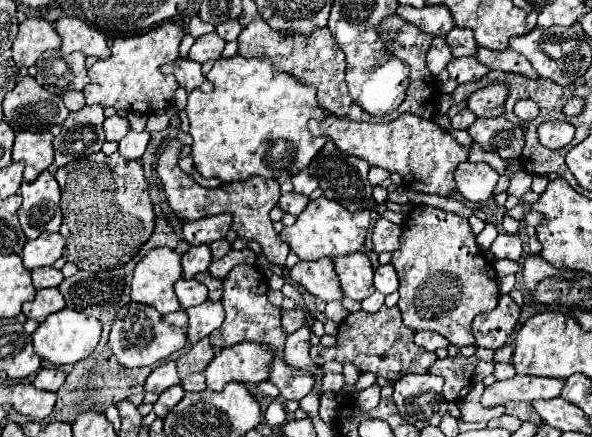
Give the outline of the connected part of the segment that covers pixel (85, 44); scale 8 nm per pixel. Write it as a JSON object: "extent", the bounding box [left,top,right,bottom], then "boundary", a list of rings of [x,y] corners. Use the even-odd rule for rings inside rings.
{"extent":[55,16,111,58],"boundary":[[[65,16],[55,22],[55,30],[63,38],[61,54],[83,52],[85,56],[95,56],[95,58],[109,58],[111,56],[105,36],[79,18]]]}

